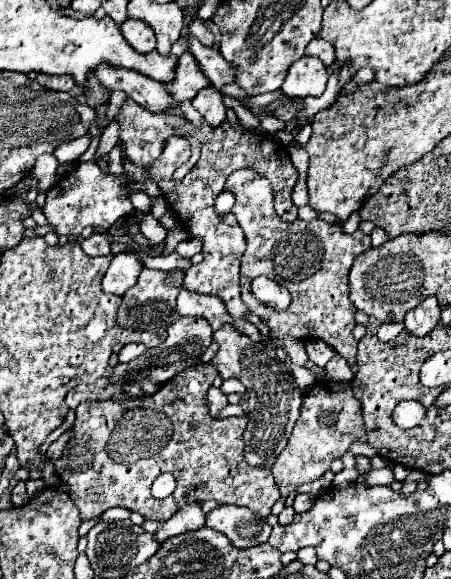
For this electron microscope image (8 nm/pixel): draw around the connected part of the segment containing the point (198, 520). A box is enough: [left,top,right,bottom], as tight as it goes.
[155,503,205,543]

